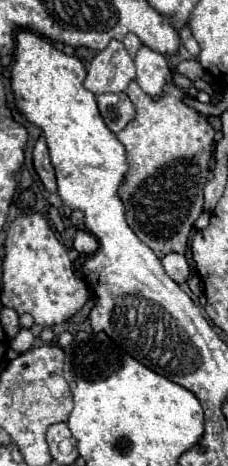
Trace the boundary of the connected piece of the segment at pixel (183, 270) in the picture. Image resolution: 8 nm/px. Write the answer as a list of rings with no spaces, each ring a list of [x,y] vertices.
[[[167,254],[163,258],[163,266],[165,266],[165,272],[177,282],[185,282],[189,278],[189,264],[185,260],[183,254]]]

